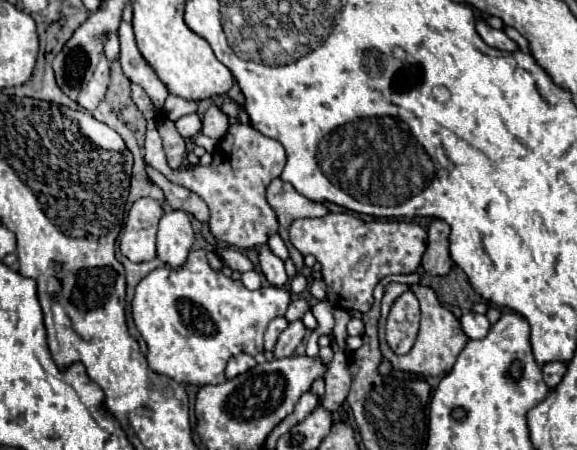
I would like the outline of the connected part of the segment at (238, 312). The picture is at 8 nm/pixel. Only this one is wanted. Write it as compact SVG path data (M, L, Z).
M191 250L187 262L181 268L159 266L151 270L137 286L131 310L137 330L147 342L147 362L157 374L165 374L183 384L207 386L225 382L225 364L231 356L241 352L255 356L263 352L263 332L269 320L283 316L289 306L289 292L277 286L263 286L259 290L247 290L239 280L227 278L223 272L211 270L205 258L205 250Z

